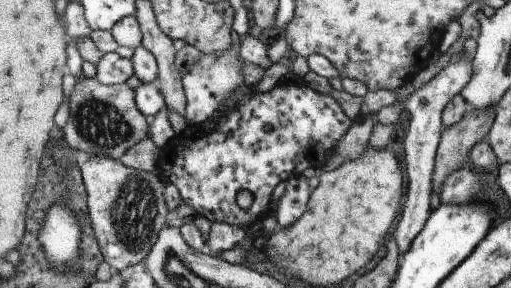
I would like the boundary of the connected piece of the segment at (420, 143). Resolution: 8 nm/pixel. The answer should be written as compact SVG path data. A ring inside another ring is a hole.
M462 51L445 65L432 79L411 93L401 107L409 112L409 128L403 138L404 175L407 177L406 199L403 200L402 214L395 227L395 238L399 255L410 250L410 244L418 236L427 220L431 207L429 198L432 192L432 170L438 140L442 131L440 114L443 107L467 84L470 77L470 64Z

